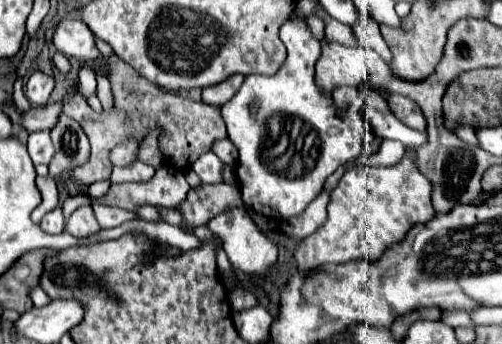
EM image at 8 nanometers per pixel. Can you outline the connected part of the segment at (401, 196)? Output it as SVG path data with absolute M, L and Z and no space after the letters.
M405 148L405 154L395 166L359 166L343 174L337 188L331 192L327 206L327 222L313 236L305 238L295 258L301 270L311 270L321 264L347 260L377 260L385 248L405 238L417 222L429 222L435 216L431 206L431 184L417 170L415 148Z

